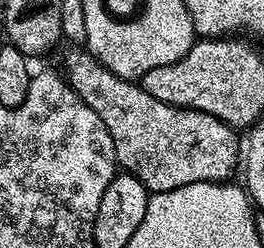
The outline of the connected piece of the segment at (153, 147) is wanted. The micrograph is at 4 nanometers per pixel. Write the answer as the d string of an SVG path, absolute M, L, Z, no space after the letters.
M79 47L68 48L63 57L62 72L73 91L81 97L93 111L97 111L97 119L105 123L105 131L109 131L109 139L113 139L115 164L124 173L131 173L147 188L148 194L161 191L173 191L177 187L185 187L189 183L202 181L227 181L234 171L235 164L241 161L241 141L236 130L209 115L196 109L182 109L169 103L161 103L143 89L142 84L126 77L119 77L104 65L98 64L90 53Z

